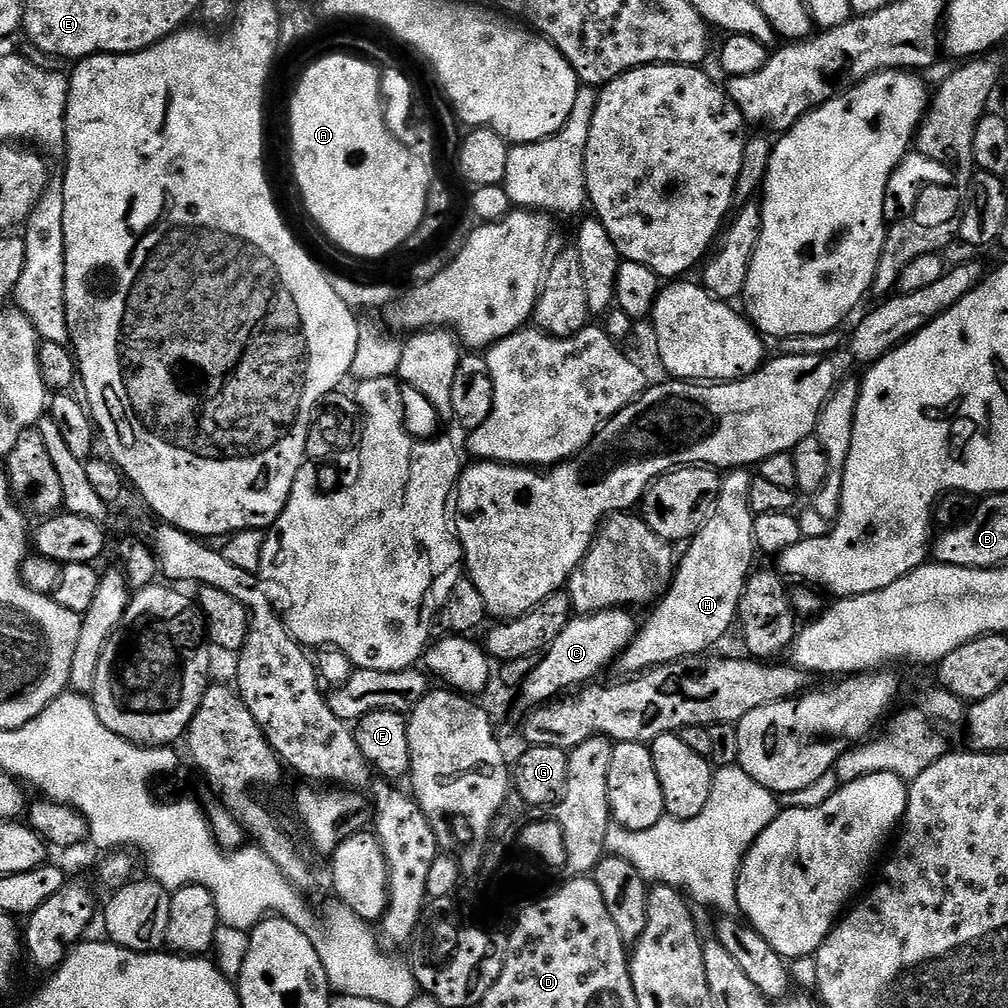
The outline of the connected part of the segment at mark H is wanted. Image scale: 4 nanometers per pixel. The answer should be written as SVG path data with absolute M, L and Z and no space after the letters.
M732 470L720 481L720 493L716 499L716 507L695 536L687 541L688 548L679 557L672 582L662 599L651 609L648 621L641 623L636 629L636 636L628 643L628 649L618 657L618 665L624 674L644 672L648 668L656 668L660 664L669 664L687 656L703 656L737 623L740 599L744 593L744 584L753 571L752 559L758 556L754 542L754 522L756 516L748 499L750 498L750 482L753 473L748 470Z

